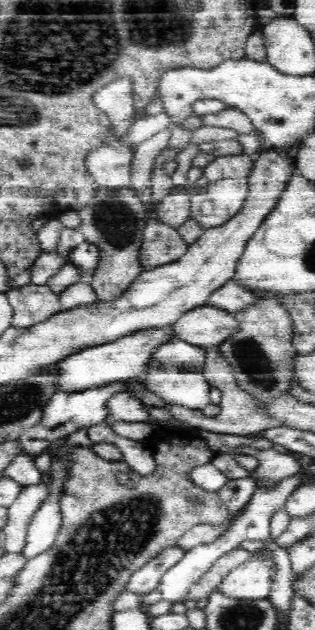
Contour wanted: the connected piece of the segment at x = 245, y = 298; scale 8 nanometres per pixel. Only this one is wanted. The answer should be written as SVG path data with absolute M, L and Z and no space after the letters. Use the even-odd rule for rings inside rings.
M231 278L224 286L214 291L205 304L235 313L246 309L249 304L252 304L252 300L262 297L268 297L268 294L252 294L248 289L244 289L238 281Z

